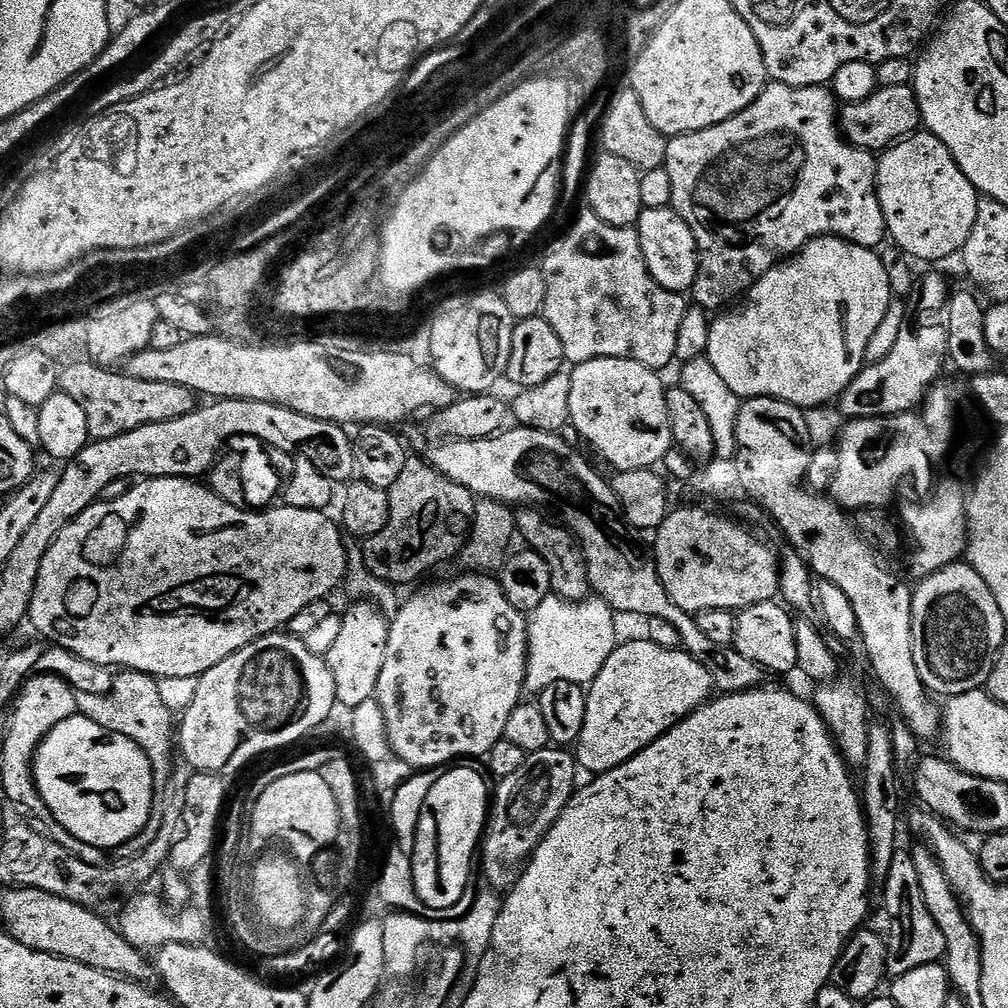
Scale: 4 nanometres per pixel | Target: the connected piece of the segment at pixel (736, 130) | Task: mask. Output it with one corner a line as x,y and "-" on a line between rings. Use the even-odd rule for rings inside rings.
772,82
765,87
753,104
746,106
746,110
734,114
734,118
726,122
718,122
718,126
710,126
701,132
687,132
681,136
671,137
668,140
668,149
664,159
664,167
670,174
670,186
674,186
671,207
676,209
679,216
686,222
686,226
690,226
696,239
696,248
700,251
700,272
696,275
696,281
690,289
691,299
705,310
720,307
723,309
739,301
775,264
787,260
790,256
795,256
812,240
817,240
820,236
836,236
840,240
849,240
852,244
863,248
879,249
879,244
886,240
886,229
882,206
878,202
876,193
877,163
877,157
873,153
865,148
855,148
844,139
838,127
838,101
835,95
824,86
795,88

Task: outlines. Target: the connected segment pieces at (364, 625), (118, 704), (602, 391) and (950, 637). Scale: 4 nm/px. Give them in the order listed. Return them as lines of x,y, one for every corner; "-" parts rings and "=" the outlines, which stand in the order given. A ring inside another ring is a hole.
352,602
348,613
343,613
341,630
326,655
330,674
336,683
336,702
341,709
356,709
362,702
375,697
378,678
382,674
382,662
386,662
386,646
390,620
371,602
=
127,670
121,671
119,674
113,675
112,678
112,689
109,690
106,694
88,694
88,693
76,693
76,707
78,709
79,715
90,718
90,722
98,722
98,726
102,726
106,730
110,730
114,734
122,734
126,738
130,738
134,742
138,742
138,746
145,754
150,758
152,763
152,775
155,776
157,785
164,786
172,780
172,752
174,756
174,747
176,744
176,720
174,713
169,710
169,707
166,706
165,702
162,700
162,694
158,691
158,680
155,676
148,676
145,672
130,672
=
598,358
590,362
582,362
575,365
571,369
570,375
572,381
570,382
570,424
576,432
605,460
606,463
612,467
617,473
626,471
642,471
644,469
655,469
657,465
664,459
667,452
673,451
674,441
672,438
672,431
670,430
670,422
668,421
668,411
666,410
666,398
664,393
666,391
666,384
660,381
661,373
655,368
647,368
642,366
642,362
634,362
633,360
623,360
622,358
=
957,562
938,570
933,576
923,577
915,585
912,593
912,649
914,650
914,666
918,666
918,674
924,685
927,686
929,693
935,694
937,697
949,698
966,694
967,691
983,689
990,678
990,670
994,670
996,655
999,654
1001,646
1006,642
1004,628
1006,628
1006,621
1002,618
1002,610
998,610
998,602
994,602
994,594
990,594
990,586
986,586
986,582
982,582
982,574
978,574
978,570
974,570
971,564

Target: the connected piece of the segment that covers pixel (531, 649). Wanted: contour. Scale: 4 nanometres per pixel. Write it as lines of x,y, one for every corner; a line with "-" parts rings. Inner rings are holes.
550,595
528,620
528,673
524,679
525,693
539,694
554,682
591,685
606,666
606,658
616,649
617,613
604,600
589,598
571,604

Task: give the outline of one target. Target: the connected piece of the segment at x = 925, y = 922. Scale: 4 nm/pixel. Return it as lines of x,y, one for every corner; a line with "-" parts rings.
898,850
894,854
890,874
882,882
882,888
884,888
884,904
888,907
889,918
892,919
892,933
887,933
886,936
887,975
895,978
907,974
909,970
918,970
918,966
941,963
946,950
946,938
942,938
938,922
934,922
930,910
926,910
926,902
922,899
922,886
918,883
918,870
914,870
911,851

